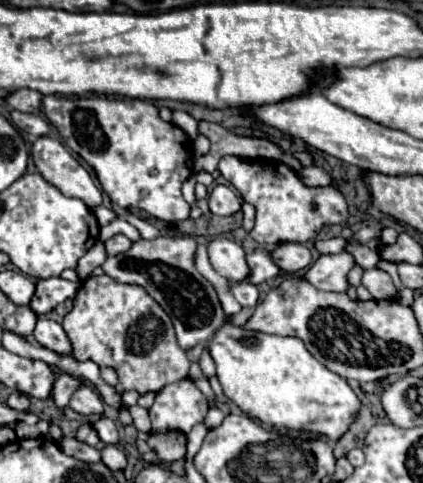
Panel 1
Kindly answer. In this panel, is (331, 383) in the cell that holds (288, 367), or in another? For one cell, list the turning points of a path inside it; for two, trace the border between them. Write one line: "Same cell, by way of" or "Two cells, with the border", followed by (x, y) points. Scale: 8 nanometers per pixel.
Same cell, by way of (307, 386)

